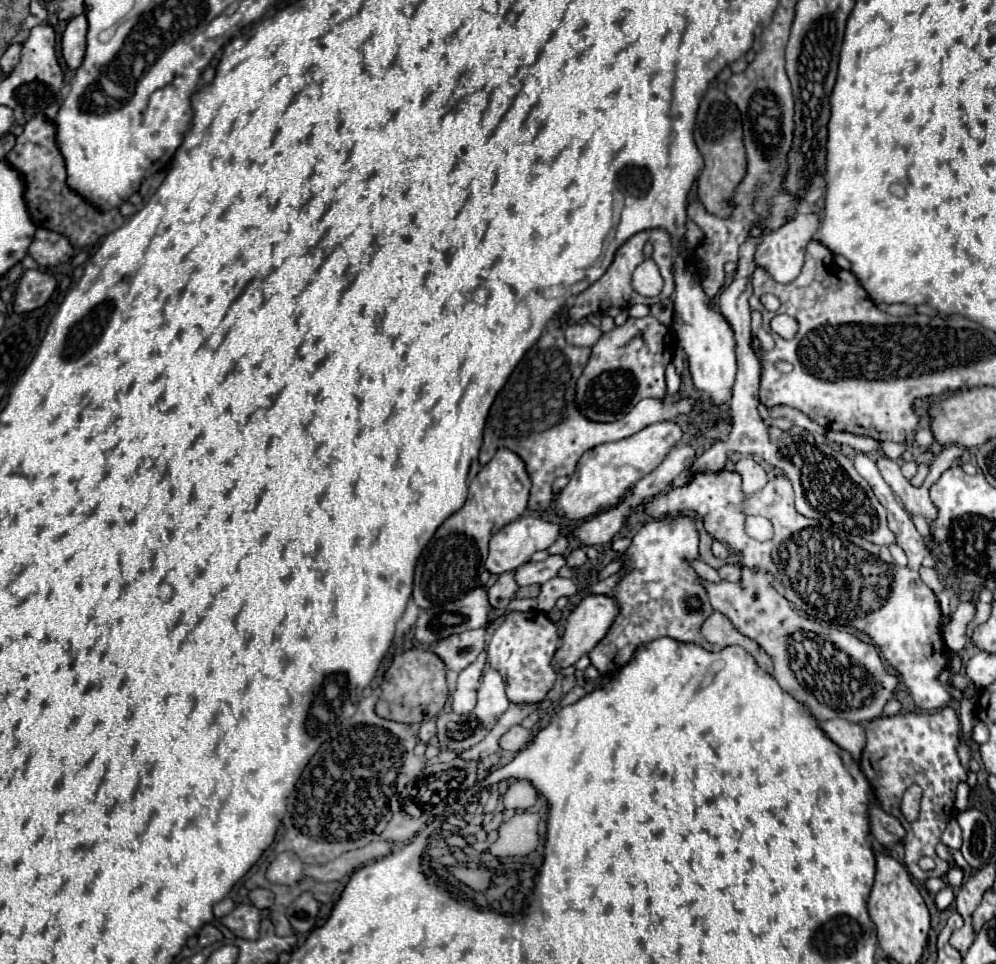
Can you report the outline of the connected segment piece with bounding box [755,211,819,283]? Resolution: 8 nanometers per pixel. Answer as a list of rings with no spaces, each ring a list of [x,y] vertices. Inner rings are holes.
[[[813,211],[809,213],[797,213],[793,219],[789,219],[787,223],[783,223],[779,229],[771,231],[769,235],[765,235],[757,247],[755,253],[755,263],[765,267],[775,281],[779,283],[791,283],[803,269],[803,257],[805,257],[805,247],[811,241],[811,237],[817,233],[819,229],[819,219]]]

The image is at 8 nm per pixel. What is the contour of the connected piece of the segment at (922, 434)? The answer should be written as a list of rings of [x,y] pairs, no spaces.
[[[919,429],[917,433],[915,433],[915,441],[917,441],[917,445],[919,447],[923,447],[923,449],[931,449],[931,445],[933,445],[933,433],[929,431],[929,429]]]

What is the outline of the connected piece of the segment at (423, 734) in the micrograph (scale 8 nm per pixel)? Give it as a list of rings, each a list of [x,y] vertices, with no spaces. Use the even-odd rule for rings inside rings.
[[[429,719],[429,721],[421,723],[417,737],[419,737],[419,741],[423,741],[423,743],[429,743],[429,741],[433,741],[433,737],[435,737],[435,731],[437,731],[437,729],[435,729],[435,721],[433,721],[433,719]]]

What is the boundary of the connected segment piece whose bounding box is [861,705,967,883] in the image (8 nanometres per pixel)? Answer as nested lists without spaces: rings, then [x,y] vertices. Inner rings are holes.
[[[945,705],[937,711],[913,711],[907,715],[881,715],[865,725],[867,733],[867,745],[861,755],[861,771],[869,779],[869,783],[875,789],[875,795],[879,791],[879,801],[887,813],[897,817],[901,825],[905,827],[905,867],[907,871],[921,883],[925,883],[931,877],[945,877],[949,871],[949,863],[941,861],[935,853],[935,845],[941,839],[943,829],[947,827],[949,813],[955,803],[955,791],[961,781],[967,781],[967,769],[961,765],[957,755],[959,745],[959,731],[961,721],[957,711],[951,705]],[[917,783],[923,789],[923,801],[921,801],[921,813],[915,823],[907,823],[905,817],[899,811],[903,793],[907,787]],[[921,857],[935,859],[937,867],[933,871],[923,871],[917,867]]]

